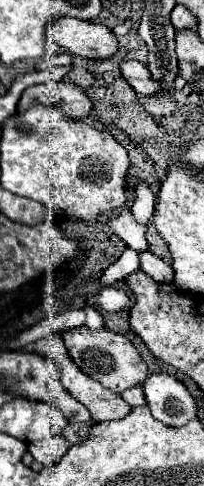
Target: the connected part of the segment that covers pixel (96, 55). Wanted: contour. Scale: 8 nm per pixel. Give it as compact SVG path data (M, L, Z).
M75 17L53 19L47 27L47 37L71 55L87 59L105 59L117 51L117 39L111 29Z

